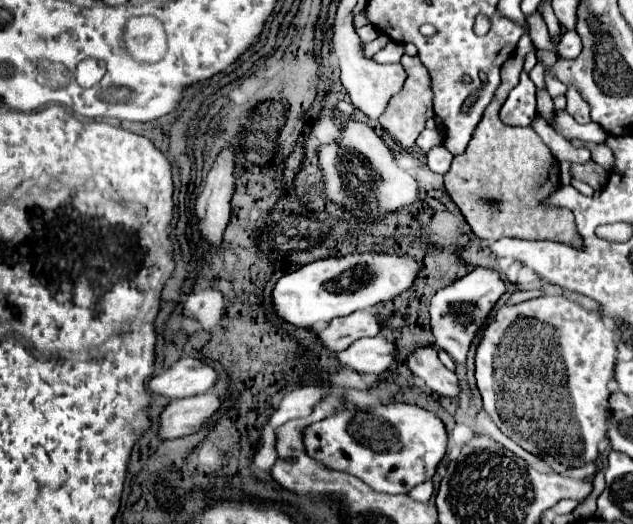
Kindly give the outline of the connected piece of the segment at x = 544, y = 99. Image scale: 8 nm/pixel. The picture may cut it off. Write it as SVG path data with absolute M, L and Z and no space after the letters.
M541 89L541 91L537 91L537 113L539 115L543 115L549 123L551 123L551 117L553 117L553 99L551 99L551 95L547 93L547 89Z

